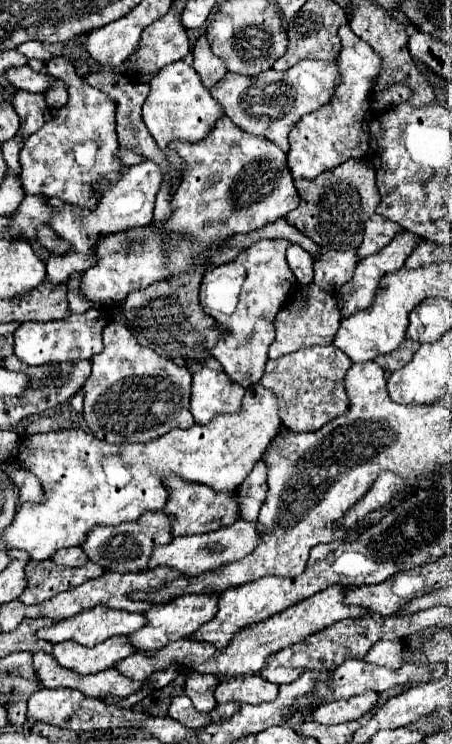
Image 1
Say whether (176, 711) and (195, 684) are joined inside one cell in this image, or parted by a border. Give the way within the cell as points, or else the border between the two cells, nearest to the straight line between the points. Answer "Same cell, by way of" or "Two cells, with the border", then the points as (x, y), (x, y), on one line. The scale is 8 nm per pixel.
Two cells, with the border (181, 693), (186, 694), (192, 700), (192, 703), (194, 704), (196, 711), (208, 713)

